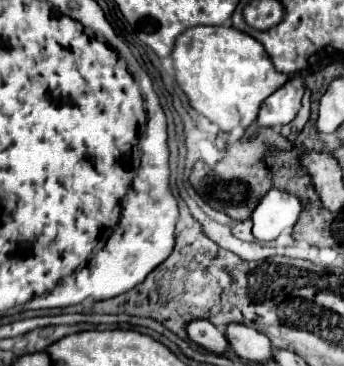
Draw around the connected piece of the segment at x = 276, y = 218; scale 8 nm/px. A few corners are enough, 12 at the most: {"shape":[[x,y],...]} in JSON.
{"shape":[[271,188],[255,212],[253,236],[275,240],[291,230],[301,200]]}

